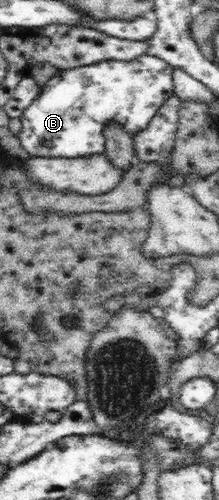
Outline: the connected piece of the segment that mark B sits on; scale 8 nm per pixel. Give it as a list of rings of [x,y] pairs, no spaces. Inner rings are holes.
[[[149,55],[140,56],[132,62],[102,60],[92,66],[62,69],[41,87],[40,94],[23,110],[19,118],[22,123],[20,144],[32,157],[78,158],[102,154],[105,152],[105,138],[102,132],[108,122],[117,122],[128,134],[136,134],[146,128],[158,108],[174,95],[173,70],[172,65]]]

